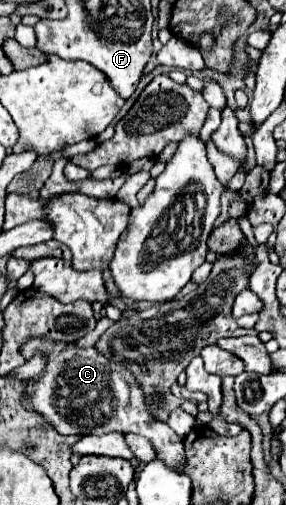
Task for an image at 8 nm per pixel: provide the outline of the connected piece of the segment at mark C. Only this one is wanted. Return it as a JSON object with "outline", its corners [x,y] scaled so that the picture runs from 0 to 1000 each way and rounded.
{"outline":[[[108,667],[87,683],[73,683],[73,703],[108,711],[122,699],[150,699],[164,707],[157,731],[94,750],[87,778],[73,798],[94,814],[136,814],[157,834],[206,861],[367,861],[388,853],[423,857],[479,857],[528,869],[549,905],[570,909],[598,929],[640,917],[640,873],[633,865],[570,834],[521,818],[507,778],[479,758],[472,743],[416,719],[381,715],[332,687],[269,687],[262,679],[178,675]]]}

